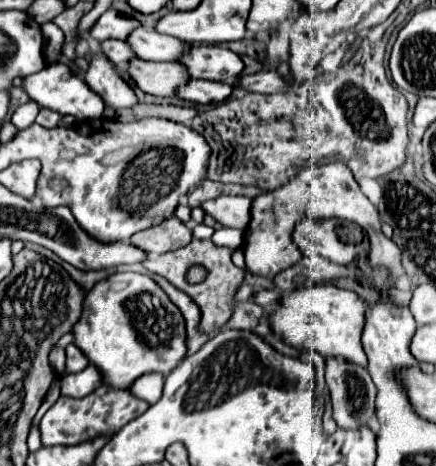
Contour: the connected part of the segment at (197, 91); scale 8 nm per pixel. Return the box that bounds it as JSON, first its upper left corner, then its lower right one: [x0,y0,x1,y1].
[179,79,233,105]

